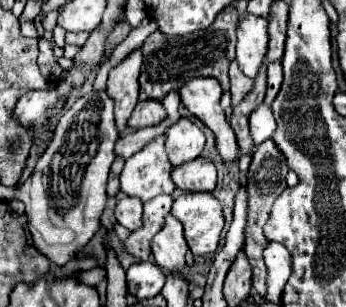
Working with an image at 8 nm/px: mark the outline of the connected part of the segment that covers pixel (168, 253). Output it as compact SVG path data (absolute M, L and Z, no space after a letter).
M171 212L165 216L163 230L153 236L151 250L155 262L165 272L181 272L185 268L185 254L189 248L183 238L183 226Z

